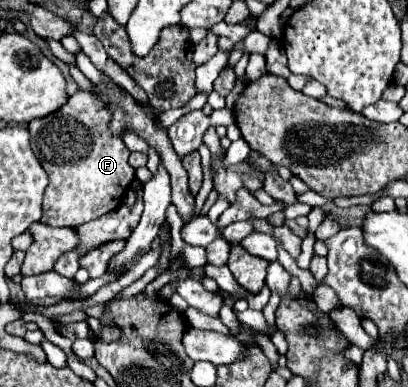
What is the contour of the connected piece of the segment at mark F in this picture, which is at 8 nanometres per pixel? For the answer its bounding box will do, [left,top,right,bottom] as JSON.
[28,91,134,227]

